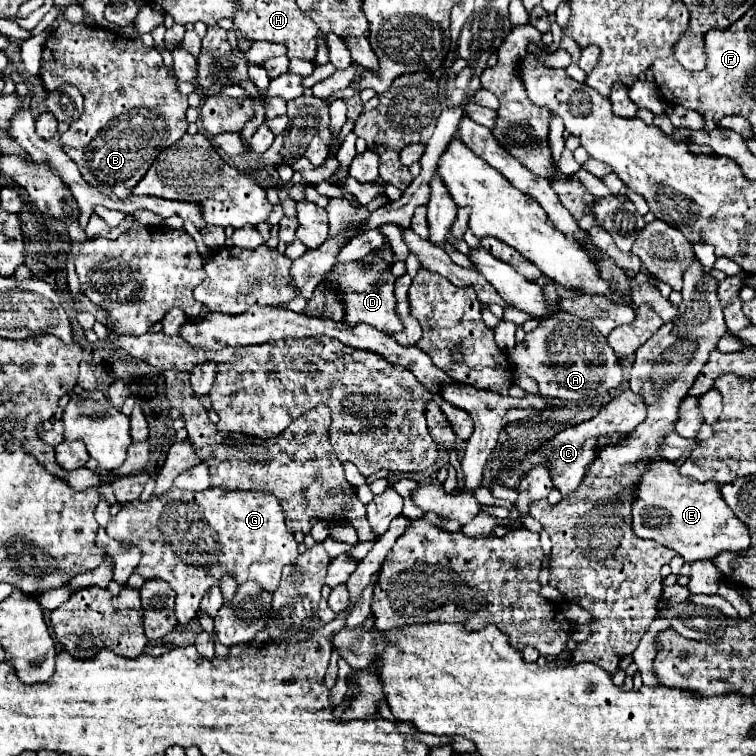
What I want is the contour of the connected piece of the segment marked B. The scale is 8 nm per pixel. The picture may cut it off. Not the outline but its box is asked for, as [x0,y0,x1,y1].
[39,17,187,197]

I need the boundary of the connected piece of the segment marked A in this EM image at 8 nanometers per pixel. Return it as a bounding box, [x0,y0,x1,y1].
[511,311,621,403]

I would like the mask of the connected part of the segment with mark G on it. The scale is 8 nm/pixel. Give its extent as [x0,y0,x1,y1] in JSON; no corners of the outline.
[107,487,297,625]

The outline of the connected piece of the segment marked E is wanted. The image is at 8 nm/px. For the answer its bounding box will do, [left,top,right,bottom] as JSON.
[633,459,749,563]

